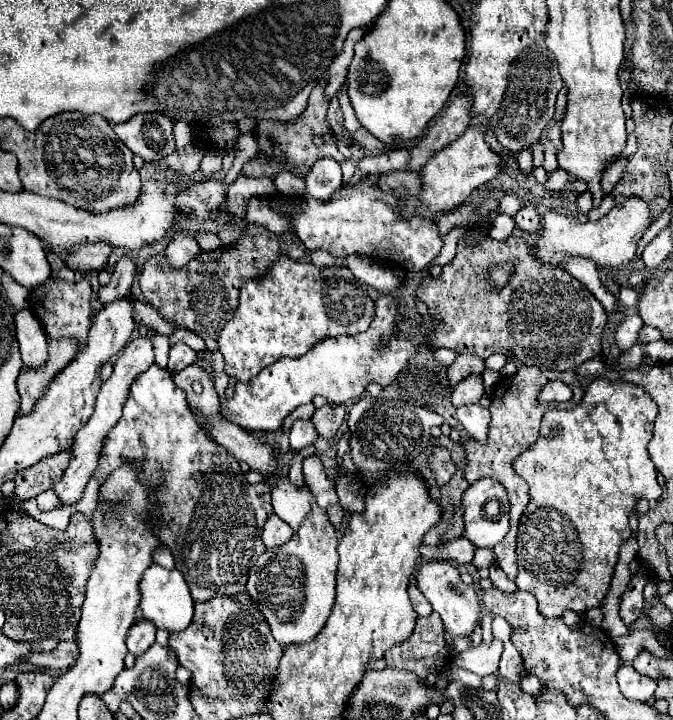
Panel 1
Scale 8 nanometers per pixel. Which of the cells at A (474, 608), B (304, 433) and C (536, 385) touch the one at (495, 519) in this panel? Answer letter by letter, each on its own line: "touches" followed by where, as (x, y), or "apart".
A: apart
B: apart
C: touches (508, 502)

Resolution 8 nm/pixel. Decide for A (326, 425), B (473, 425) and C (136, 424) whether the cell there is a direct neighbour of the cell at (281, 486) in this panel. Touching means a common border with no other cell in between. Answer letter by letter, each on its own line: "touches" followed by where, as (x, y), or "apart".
A: apart
B: apart
C: touches (253, 566)

